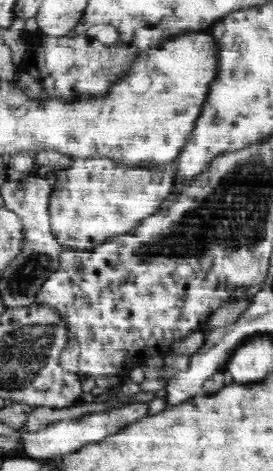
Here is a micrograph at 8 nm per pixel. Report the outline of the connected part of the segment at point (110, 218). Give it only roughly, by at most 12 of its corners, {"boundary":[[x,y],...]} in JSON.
{"boundary":[[102,155],[55,171],[53,233],[88,248],[133,231],[178,186]]}

